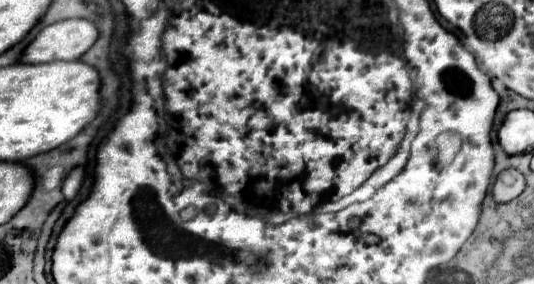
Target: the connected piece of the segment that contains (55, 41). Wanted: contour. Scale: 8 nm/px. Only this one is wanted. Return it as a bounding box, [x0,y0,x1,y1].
[19,19,97,63]

